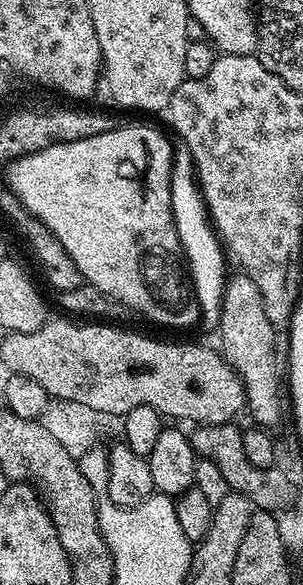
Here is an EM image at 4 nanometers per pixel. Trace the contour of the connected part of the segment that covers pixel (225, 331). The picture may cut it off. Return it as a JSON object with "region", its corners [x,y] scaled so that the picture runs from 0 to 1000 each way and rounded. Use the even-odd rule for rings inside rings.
{"region":[[[782,468],[739,487],[733,530],[726,532],[723,600],[805,662],[815,709],[832,709],[848,726],[875,735],[911,735],[937,718],[944,677],[924,672],[924,629],[911,624],[911,574],[917,564],[878,544],[878,523],[865,523],[865,503],[822,472]]]}

